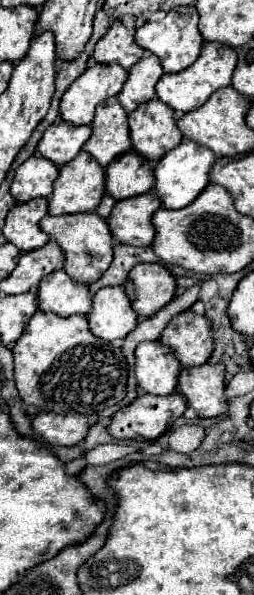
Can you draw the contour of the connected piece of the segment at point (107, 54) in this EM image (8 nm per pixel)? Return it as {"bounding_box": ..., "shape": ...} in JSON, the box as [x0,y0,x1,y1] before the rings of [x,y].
{"bounding_box":[93,16,145,70],"shape":[[[123,16],[113,22],[109,32],[97,42],[93,58],[101,64],[119,62],[125,70],[129,70],[141,60],[143,52],[145,50],[135,44],[135,16]]]}

